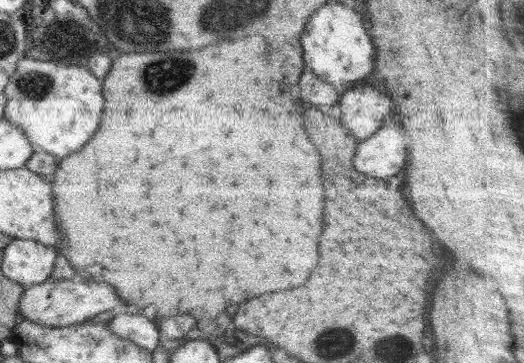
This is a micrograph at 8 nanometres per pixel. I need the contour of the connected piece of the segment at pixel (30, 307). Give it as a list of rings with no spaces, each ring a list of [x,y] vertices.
[[[48,279],[42,283],[34,284],[33,287],[24,290],[24,295],[20,297],[18,303],[18,313],[21,313],[24,319],[32,320],[42,326],[72,326],[74,324],[82,323],[84,320],[90,320],[98,313],[107,311],[121,311],[124,310],[124,300],[116,295],[116,289],[108,283],[94,283],[92,281],[75,281],[75,280],[52,280]]]

